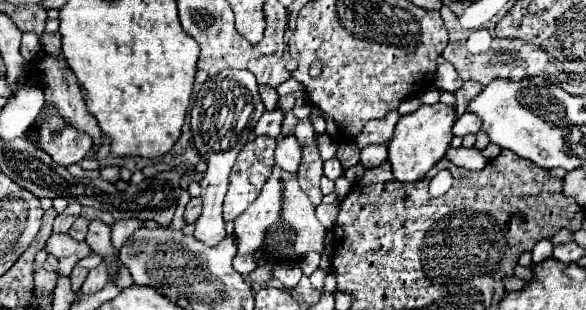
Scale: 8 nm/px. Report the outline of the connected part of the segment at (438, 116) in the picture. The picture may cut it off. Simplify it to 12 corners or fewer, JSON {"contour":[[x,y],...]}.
{"contour":[[455,109],[401,117],[389,141],[395,179],[415,183],[445,157]]}

